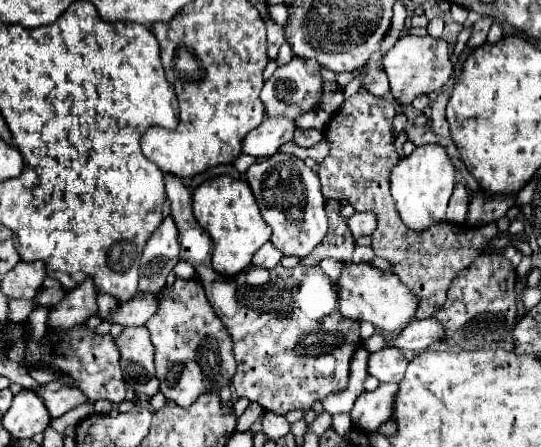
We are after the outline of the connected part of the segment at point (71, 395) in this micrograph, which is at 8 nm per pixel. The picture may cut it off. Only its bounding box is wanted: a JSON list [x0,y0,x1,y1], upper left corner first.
[42,380,92,418]

